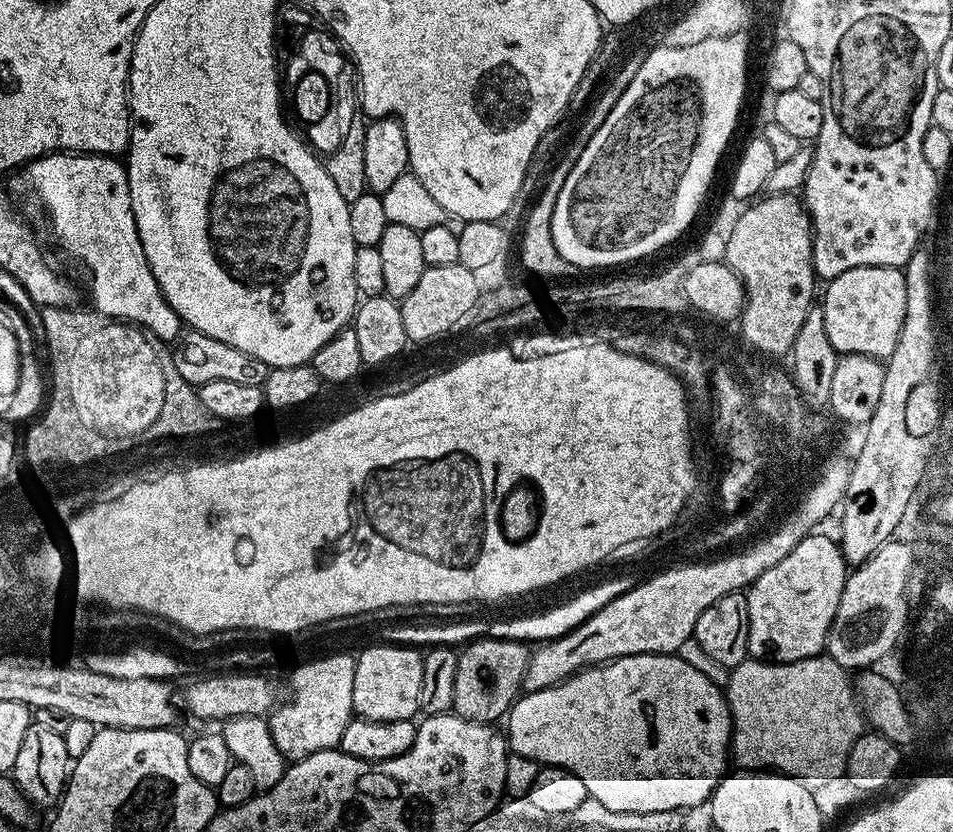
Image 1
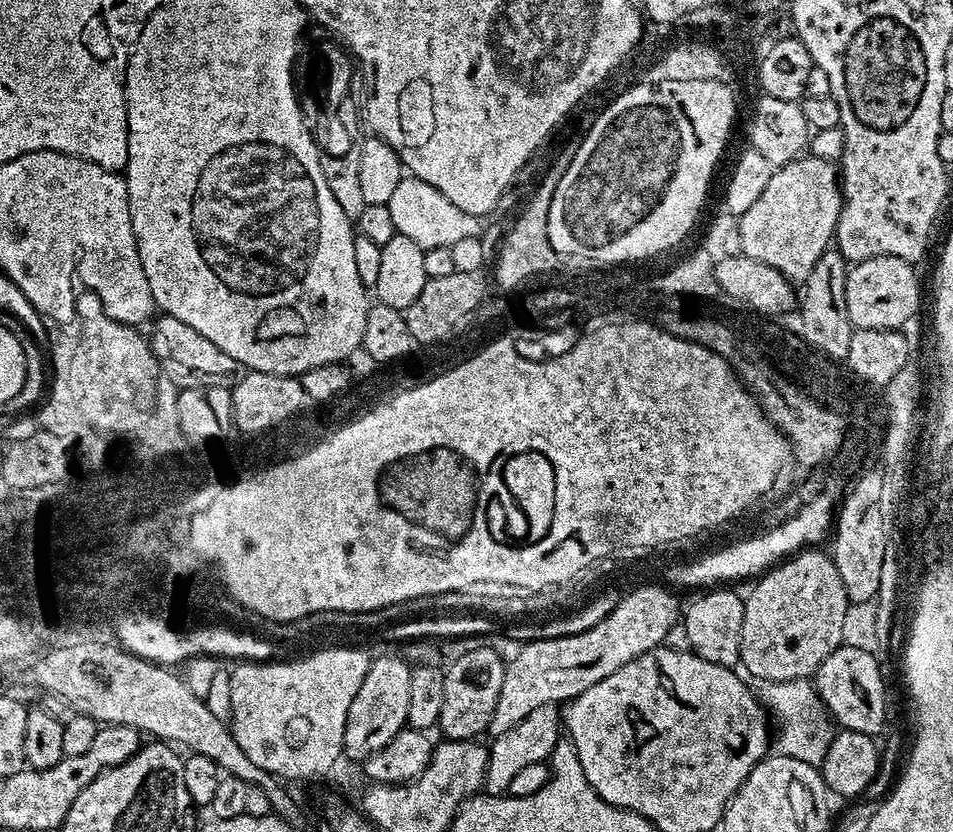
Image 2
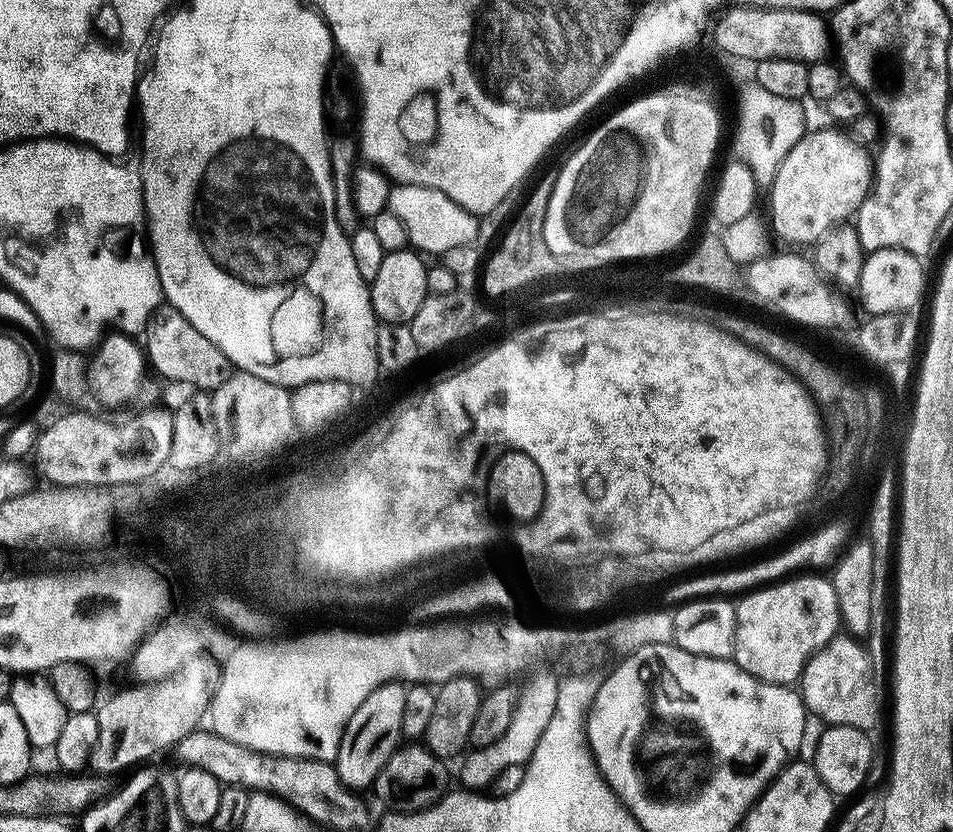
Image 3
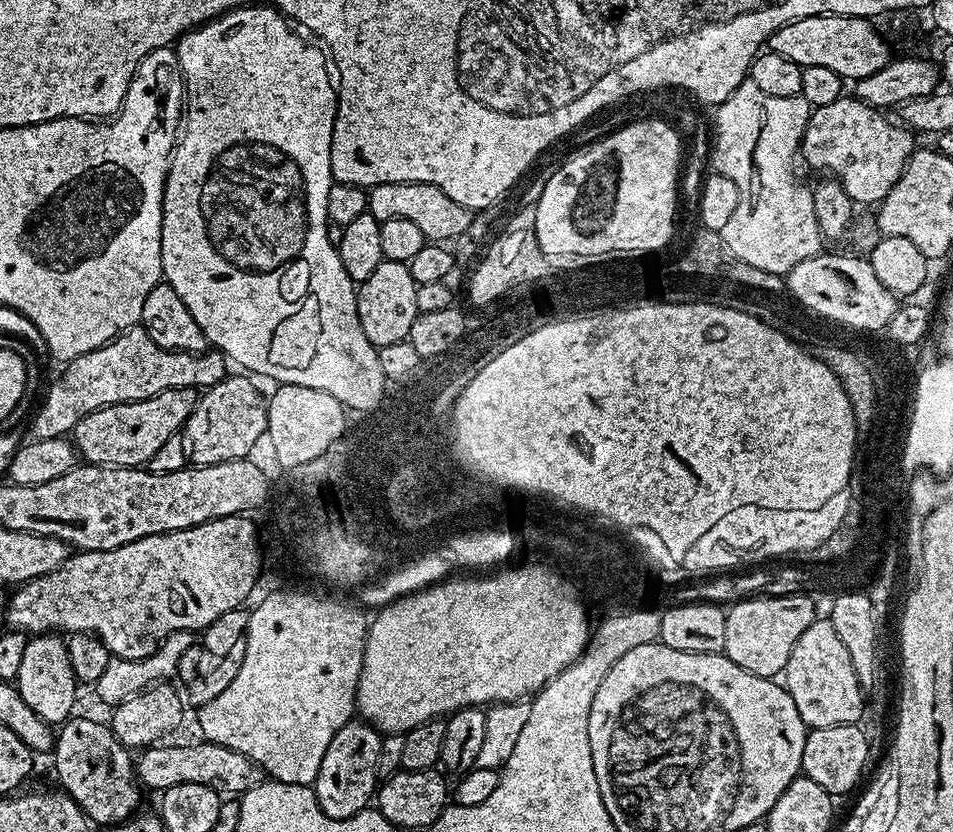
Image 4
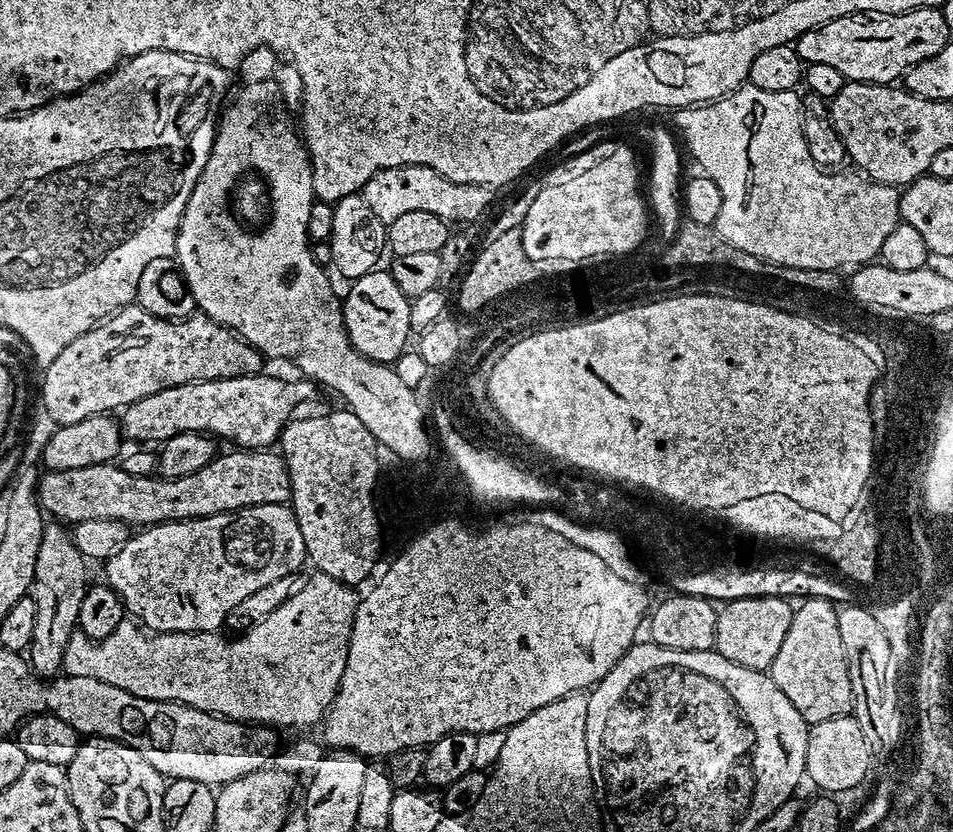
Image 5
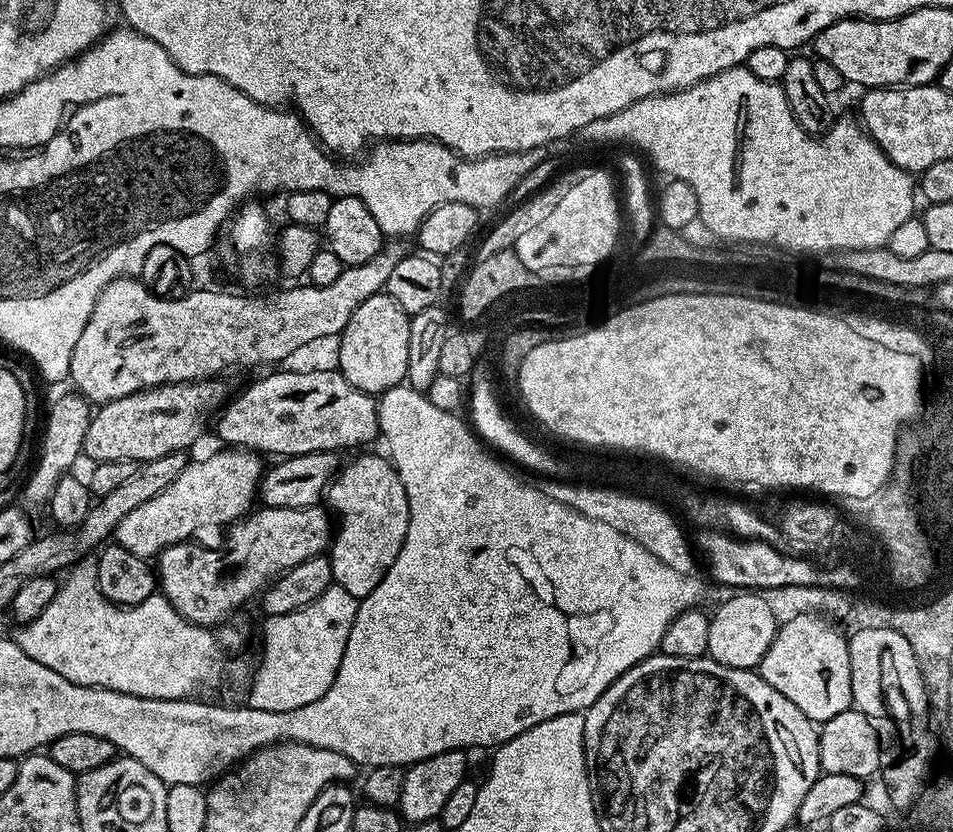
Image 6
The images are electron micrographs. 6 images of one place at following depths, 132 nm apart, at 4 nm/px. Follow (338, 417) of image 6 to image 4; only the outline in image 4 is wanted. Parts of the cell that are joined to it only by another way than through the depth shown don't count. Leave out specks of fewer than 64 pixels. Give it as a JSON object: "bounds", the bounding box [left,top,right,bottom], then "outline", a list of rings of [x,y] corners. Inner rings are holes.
{"bounds":[70,388,197,468],"outline":[[[175,388],[138,402],[111,404],[91,412],[89,416],[83,416],[72,429],[70,439],[77,453],[82,457],[83,463],[101,464],[103,468],[139,468],[147,465],[148,460],[154,458],[154,454],[158,454],[158,450],[162,450],[162,446],[166,446],[166,442],[170,442],[170,438],[183,429],[184,423],[196,408],[197,399],[197,389]]]}

